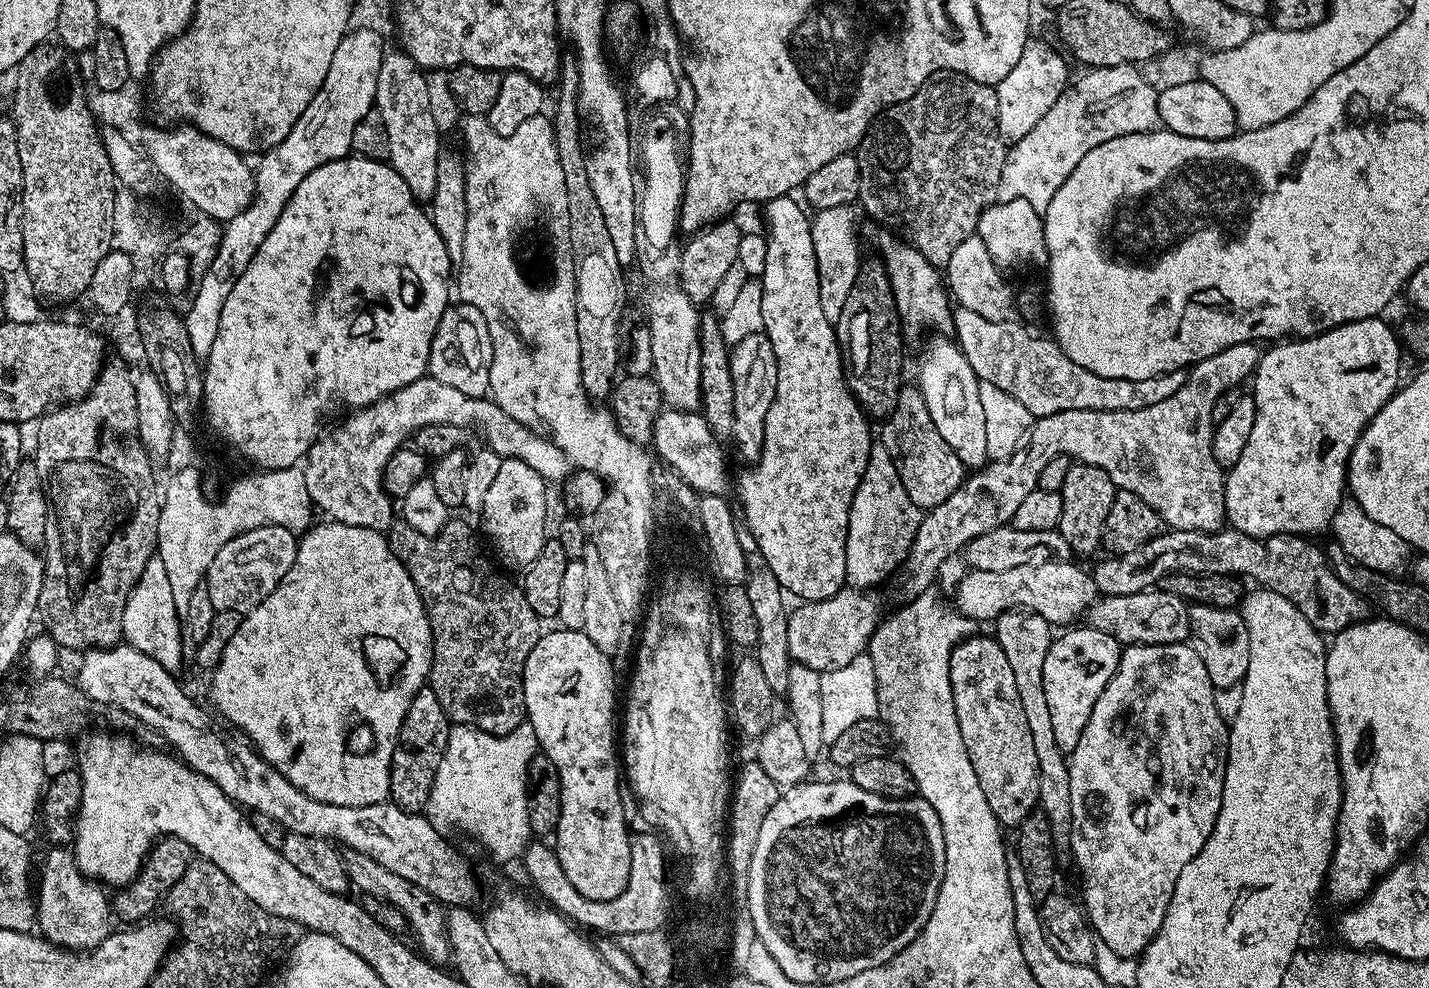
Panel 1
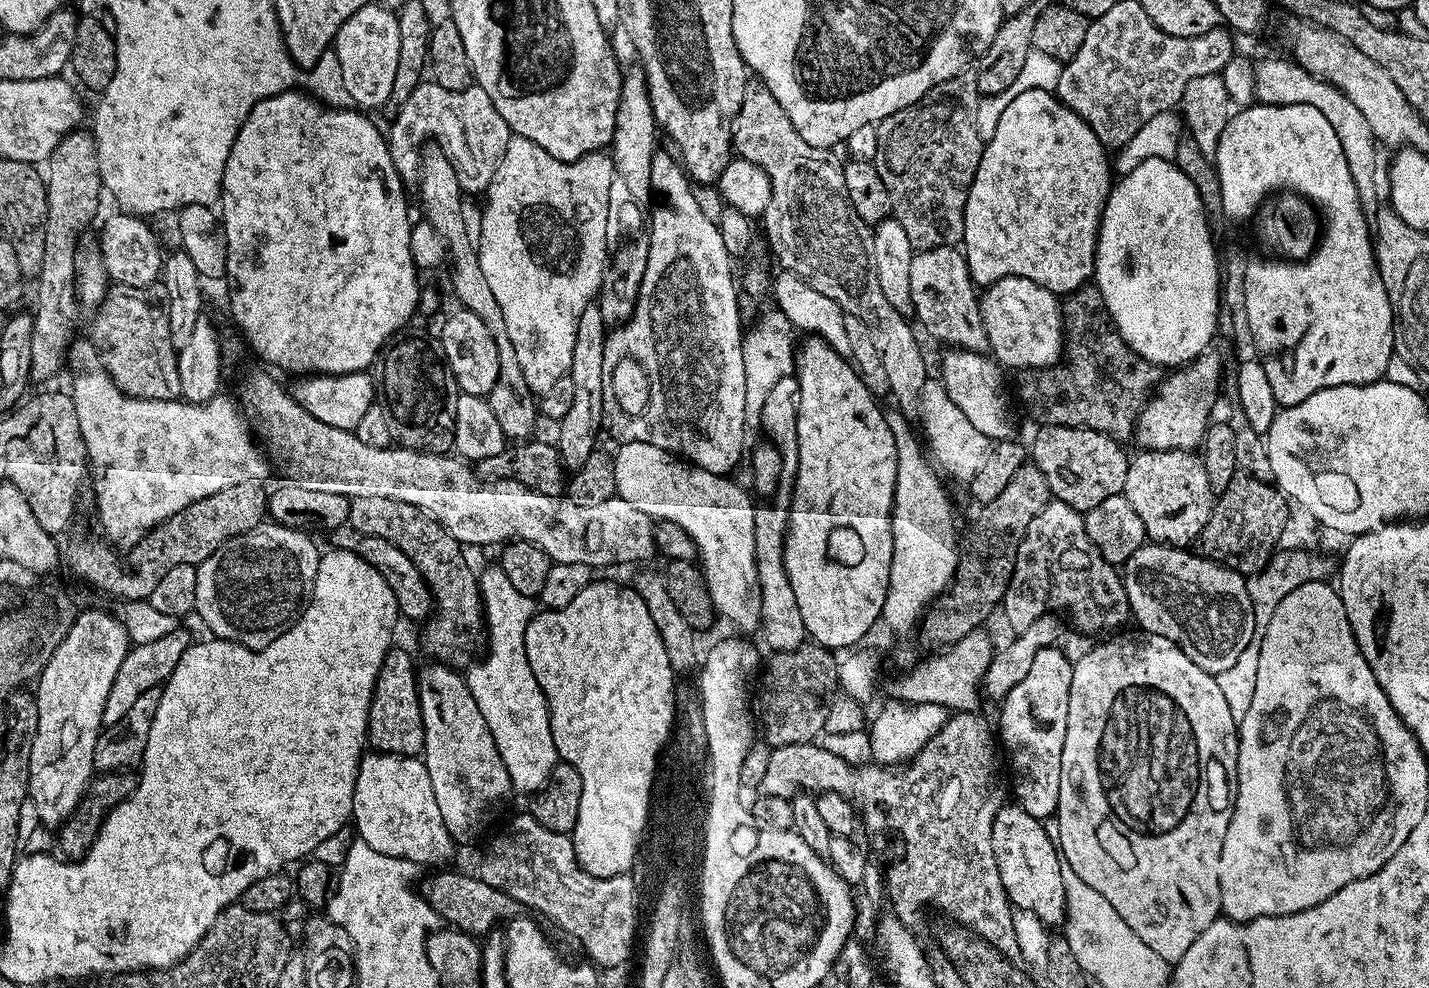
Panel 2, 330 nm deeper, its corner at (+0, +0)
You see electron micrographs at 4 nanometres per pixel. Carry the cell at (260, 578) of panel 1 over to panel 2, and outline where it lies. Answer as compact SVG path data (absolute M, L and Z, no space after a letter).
M263 522L256 528L230 537L196 569L195 615L204 619L204 624L212 631L209 633L213 637L232 640L253 650L262 649L274 642L277 633L293 623L294 617L301 611L316 577L316 567L322 552L321 549L316 549L312 539L307 532L275 522Z

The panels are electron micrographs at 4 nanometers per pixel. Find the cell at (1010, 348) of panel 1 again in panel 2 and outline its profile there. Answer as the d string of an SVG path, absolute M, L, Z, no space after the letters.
M931 248L916 252L910 262L911 311L920 319L919 327L936 340L965 352L989 351L986 326L982 322L977 285L972 283L963 251L955 248Z

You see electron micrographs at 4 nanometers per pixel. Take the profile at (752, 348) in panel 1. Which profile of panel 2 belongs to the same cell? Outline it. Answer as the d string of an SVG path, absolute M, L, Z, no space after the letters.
M795 375L782 378L766 394L760 411L760 428L767 439L778 450L782 458L780 487L773 498L763 501L756 509L754 518L754 558L758 570L760 587L760 618L758 627L764 631L764 640L773 653L794 651L806 644L806 633L802 622L802 610L798 610L798 598L794 598L790 578L784 565L784 539L788 534L788 521L792 518L792 487L798 470L798 406L800 405L800 383Z

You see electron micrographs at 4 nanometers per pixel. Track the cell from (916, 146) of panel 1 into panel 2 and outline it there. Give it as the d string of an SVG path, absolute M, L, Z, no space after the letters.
M965 70L959 76L935 84L917 102L887 116L876 125L878 150L874 163L886 190L892 199L892 216L906 230L910 246L916 252L931 248L955 248L964 239L964 211L978 162L984 153L986 141L978 134L978 106L981 102L980 91L976 89L976 78L971 71Z

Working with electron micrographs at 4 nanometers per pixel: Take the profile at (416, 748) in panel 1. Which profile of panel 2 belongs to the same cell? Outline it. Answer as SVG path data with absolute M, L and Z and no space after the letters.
M399 646L388 649L386 658L378 670L376 685L368 711L367 743L375 751L389 752L392 756L419 757L424 751L424 723L418 702L416 685L417 665L412 665L412 656Z

